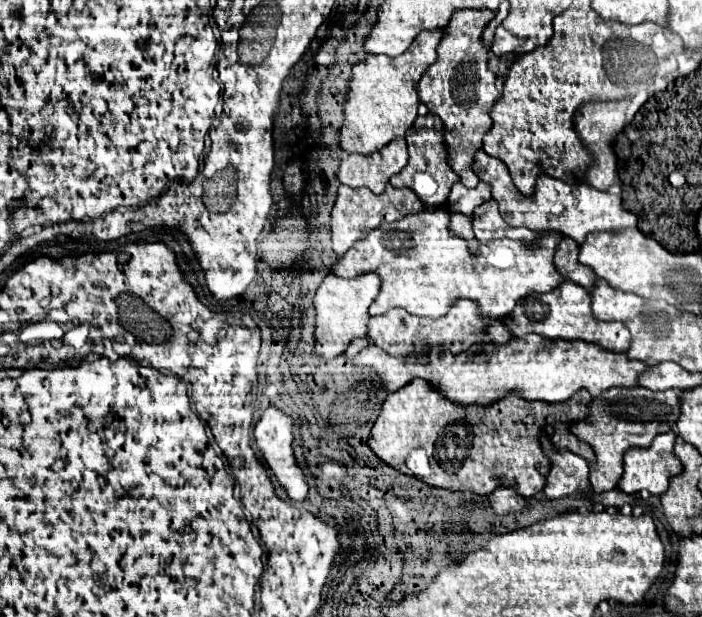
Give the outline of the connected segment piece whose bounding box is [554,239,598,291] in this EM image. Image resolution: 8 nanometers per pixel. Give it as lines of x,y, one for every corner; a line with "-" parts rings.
564,239
560,243
556,249
554,265
566,279
586,287
588,291
594,291
598,277
594,271
590,271
590,267
582,267
582,263
578,263
578,243
574,243
574,239

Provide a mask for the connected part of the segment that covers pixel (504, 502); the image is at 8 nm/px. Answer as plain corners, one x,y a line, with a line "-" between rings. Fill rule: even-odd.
500,487
498,491
494,491
490,495
490,501
492,501
496,515
506,515
510,511
518,511
524,505
524,499
514,489
508,489
508,487

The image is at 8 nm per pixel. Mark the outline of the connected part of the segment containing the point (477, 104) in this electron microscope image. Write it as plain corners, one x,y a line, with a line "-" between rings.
488,9
454,11
448,23
448,31
438,45
438,61
430,65
430,69
418,83
420,101
426,103
430,113
436,113
444,123
444,143
448,147
448,159
464,185
476,185
480,181
472,169
476,149
464,149
482,143
482,137
492,127
490,109
500,99
500,93
496,89
496,75
488,69
488,49
480,45
480,35
484,27
494,19
494,15
496,13

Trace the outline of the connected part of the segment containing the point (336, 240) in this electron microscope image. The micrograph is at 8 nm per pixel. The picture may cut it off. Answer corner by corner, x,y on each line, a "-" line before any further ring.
390,183
386,185
384,193
374,195
370,189
360,187
360,189
352,189
346,185
338,187
338,197
336,197
336,205
332,209
332,249
338,257
342,257
358,239
364,239
368,235
368,231
372,231
374,227
382,225
382,223
392,223
402,219
408,213
418,213
424,211
424,203
418,201
418,195
414,195
414,191
410,189
396,189

